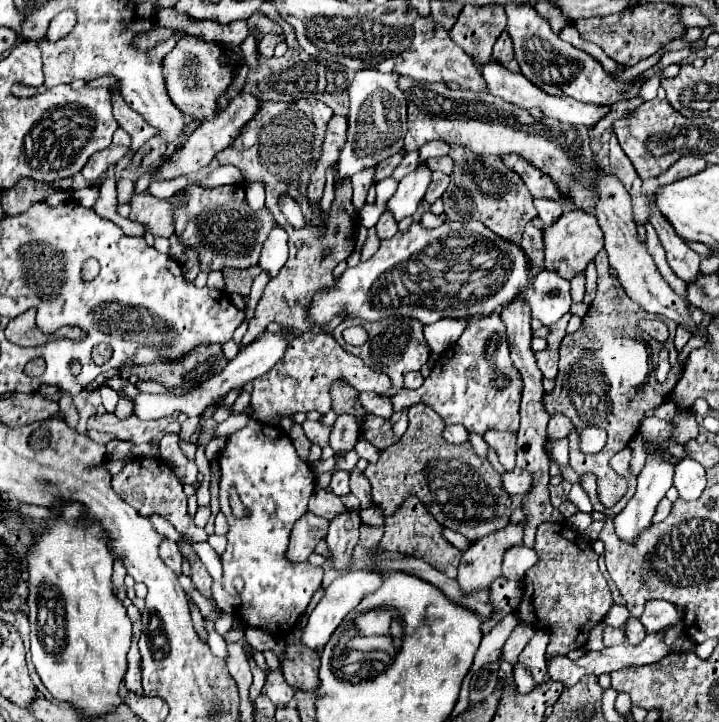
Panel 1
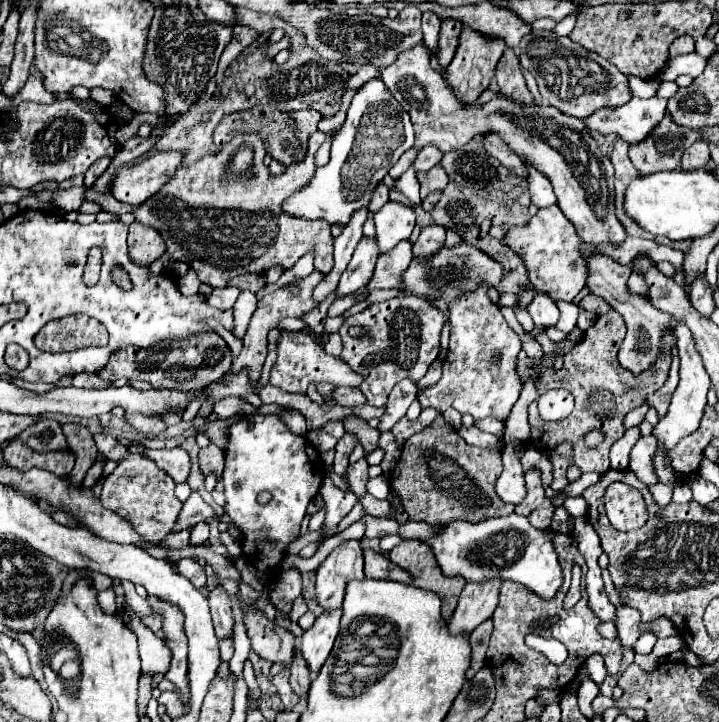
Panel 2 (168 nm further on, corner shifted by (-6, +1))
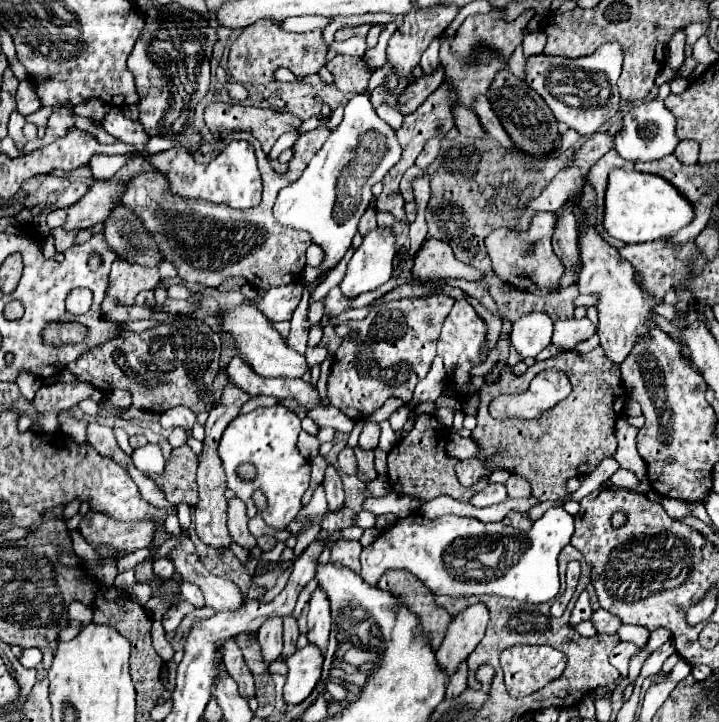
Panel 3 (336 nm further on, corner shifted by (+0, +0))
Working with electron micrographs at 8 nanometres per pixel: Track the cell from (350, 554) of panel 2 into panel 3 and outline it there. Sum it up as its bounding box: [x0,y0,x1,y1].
[307,588,331,652]

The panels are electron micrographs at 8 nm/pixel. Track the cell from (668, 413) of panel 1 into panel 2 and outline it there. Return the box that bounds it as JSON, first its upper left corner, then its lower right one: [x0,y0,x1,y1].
[610,426,640,469]

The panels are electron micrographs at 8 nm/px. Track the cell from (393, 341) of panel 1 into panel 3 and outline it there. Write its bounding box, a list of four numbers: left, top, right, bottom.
[327,296,455,422]

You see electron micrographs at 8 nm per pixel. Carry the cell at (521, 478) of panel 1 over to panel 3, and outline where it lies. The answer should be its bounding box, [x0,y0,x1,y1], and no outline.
[469,484,507,508]

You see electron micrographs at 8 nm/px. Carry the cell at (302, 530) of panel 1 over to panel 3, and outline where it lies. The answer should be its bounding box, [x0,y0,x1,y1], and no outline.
[257,618,283,664]

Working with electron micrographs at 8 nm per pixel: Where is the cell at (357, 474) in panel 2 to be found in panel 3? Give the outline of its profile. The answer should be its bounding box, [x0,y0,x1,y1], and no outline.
[339,446,357,474]

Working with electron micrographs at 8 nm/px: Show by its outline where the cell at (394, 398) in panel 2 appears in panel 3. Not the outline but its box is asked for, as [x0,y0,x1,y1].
[357,422,379,450]

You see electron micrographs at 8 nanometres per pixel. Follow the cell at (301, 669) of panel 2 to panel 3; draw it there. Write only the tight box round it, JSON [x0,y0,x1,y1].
[283,614,299,656]

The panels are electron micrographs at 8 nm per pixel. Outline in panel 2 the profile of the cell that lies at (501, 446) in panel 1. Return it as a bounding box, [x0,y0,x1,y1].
[475,419,505,437]

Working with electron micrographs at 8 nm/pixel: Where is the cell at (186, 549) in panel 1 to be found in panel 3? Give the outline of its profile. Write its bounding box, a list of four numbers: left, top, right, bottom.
[225,638,255,700]

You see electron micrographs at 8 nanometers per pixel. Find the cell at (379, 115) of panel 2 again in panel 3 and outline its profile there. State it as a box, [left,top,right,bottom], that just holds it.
[273,94,401,283]

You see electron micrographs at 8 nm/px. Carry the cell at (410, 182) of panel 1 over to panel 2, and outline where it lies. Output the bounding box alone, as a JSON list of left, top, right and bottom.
[375,201,415,253]

